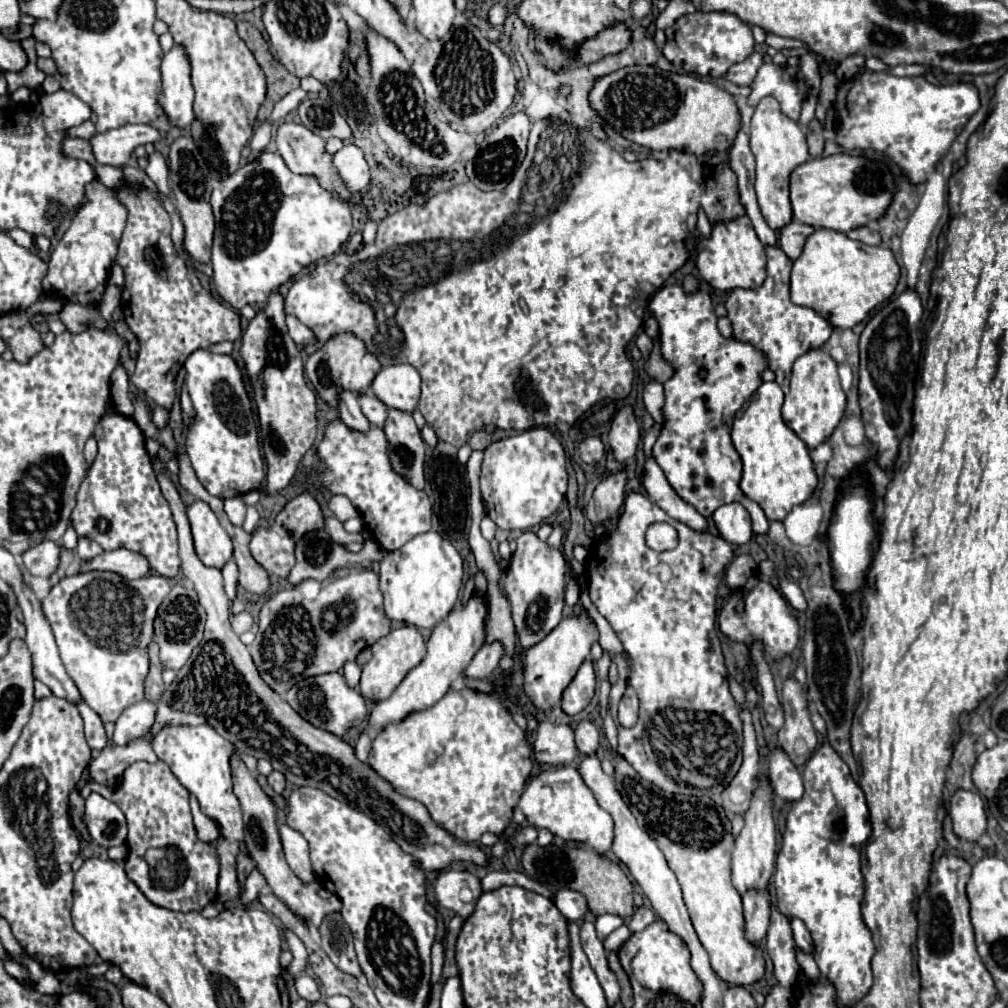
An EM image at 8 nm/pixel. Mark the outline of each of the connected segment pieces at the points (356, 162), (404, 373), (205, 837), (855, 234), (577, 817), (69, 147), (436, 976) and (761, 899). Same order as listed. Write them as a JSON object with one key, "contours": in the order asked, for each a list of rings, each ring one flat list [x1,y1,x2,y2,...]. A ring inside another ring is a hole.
{"contours":[[[346,144,342,150,334,154,334,168,344,182,344,186,356,194,364,192,366,186,370,184,370,174,368,174,368,164,364,160,364,154,358,146]],[[410,364,384,366,372,380,370,388,388,408,412,412,420,398,420,374]],[[190,795,189,801,194,826,199,840,208,843,215,842,220,835,218,825,200,810,200,806,194,795]],[[858,226,858,228,850,230,846,236,848,236,848,238,852,238,852,240,858,240,858,242,870,244,870,246,880,244,880,234,878,234,878,232,872,232,868,226]],[[572,766,544,770,536,778,532,778,518,802,518,808,526,814,530,826,546,828,554,836,560,836,564,840,584,842,600,856,606,856,606,852,612,848,614,842,612,816,598,806,594,794,584,784,578,770]],[[66,138,66,140,64,140,64,152,66,152,68,156,82,158,82,160,94,164,92,146,90,146,88,140,82,140,82,138]],[[436,941,431,949,432,974,431,982,435,983,441,979,444,965,444,947,441,942]],[[746,892,744,902,744,922,746,922,746,940,750,944,760,944,766,936,770,924,770,898,768,892]]]}

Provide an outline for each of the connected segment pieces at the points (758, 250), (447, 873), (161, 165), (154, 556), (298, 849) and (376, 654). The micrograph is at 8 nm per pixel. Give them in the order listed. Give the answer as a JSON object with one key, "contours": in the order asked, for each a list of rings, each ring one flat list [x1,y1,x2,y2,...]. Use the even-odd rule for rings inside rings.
{"contours":[[[748,216,714,224,710,238,698,238,696,246,698,274,716,290,730,292,732,288,758,288,766,278,764,244,758,240]],[[442,870,434,880,434,896,442,908,454,910,458,916,468,918,468,910,474,910,476,900,480,898,482,888,480,880,470,872,454,872,454,870],[470,888,474,894,474,900,470,904,460,900,460,890]],[[154,152,154,154,148,156,146,174,148,174,150,180,156,184,156,188,158,188,160,194,164,194,164,196,170,196,170,194,172,194,170,184,168,184,168,164,166,164,166,160,162,158,160,152]],[[108,412,98,422,94,438,98,442,98,456,76,494,76,508,72,512,74,530,78,536,98,542,104,550,132,550,144,556,152,570,174,578,180,570,176,524,158,488,142,430,130,416]],[[280,824,278,830,280,830,282,846,284,846,284,856,286,856,288,866,292,868,292,872,304,882,314,880,314,872,312,872,312,866,310,866,310,860,308,860,306,838,300,832,292,830,288,824]],[[402,626,396,630,390,630,386,636,382,636,374,646,372,646,372,658,370,662,362,668,362,678,360,678,360,692,364,698,378,702,388,698,396,686,404,680,404,676,420,664,420,660,426,654,426,642,416,626]]]}

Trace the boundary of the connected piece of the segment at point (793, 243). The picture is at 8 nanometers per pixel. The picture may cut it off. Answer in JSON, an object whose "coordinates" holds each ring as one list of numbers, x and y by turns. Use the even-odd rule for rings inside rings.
{"coordinates":[[792,220,790,224,786,224,784,228,780,228,780,236,778,236,778,246,784,250,784,254,790,258,790,260,796,260,802,252,802,246,804,246,804,240,808,234,812,234,814,228,812,226,806,226,806,224,800,224,796,220]]}

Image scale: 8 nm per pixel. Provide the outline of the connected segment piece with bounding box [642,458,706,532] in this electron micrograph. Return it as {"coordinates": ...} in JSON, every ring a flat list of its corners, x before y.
{"coordinates":[[648,458,644,464,644,480,642,480,648,496,674,520,686,524,688,528,702,532,706,530,706,518,698,514,688,502,684,502,674,488,668,484,662,468,656,464,654,458]]}

